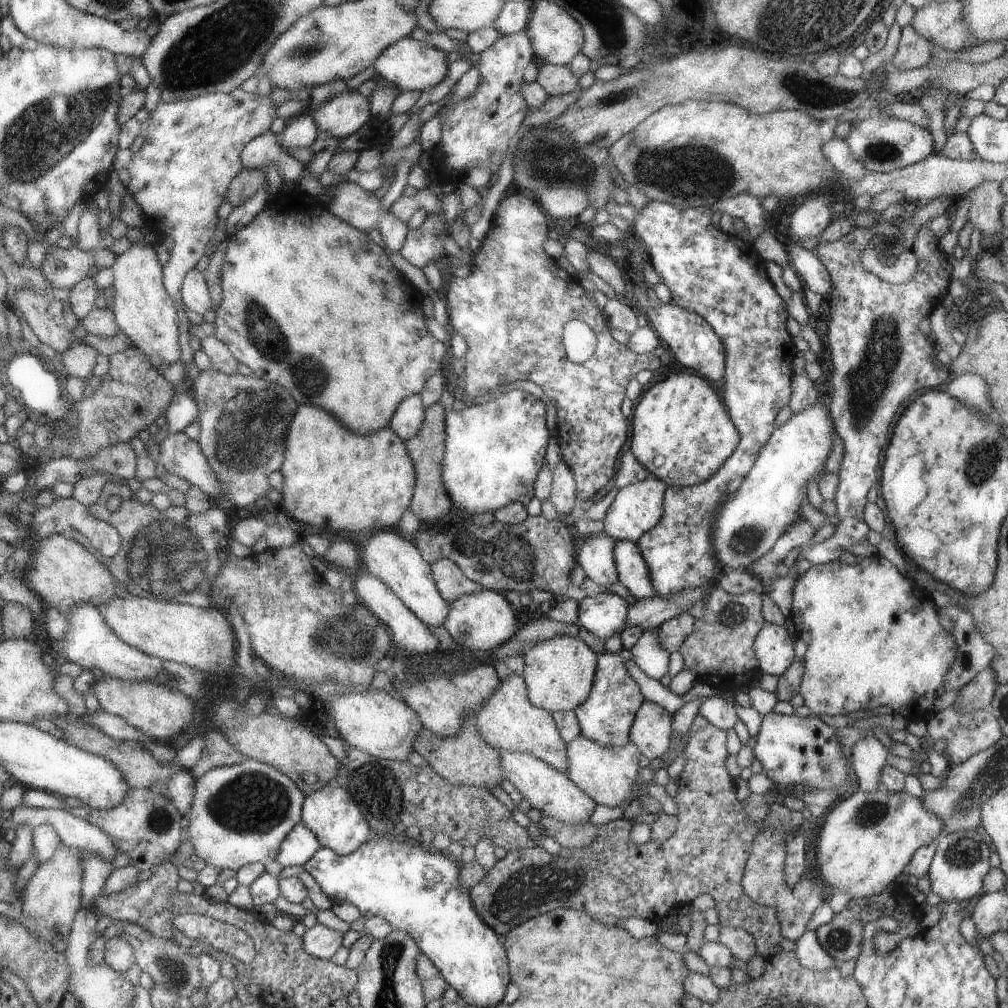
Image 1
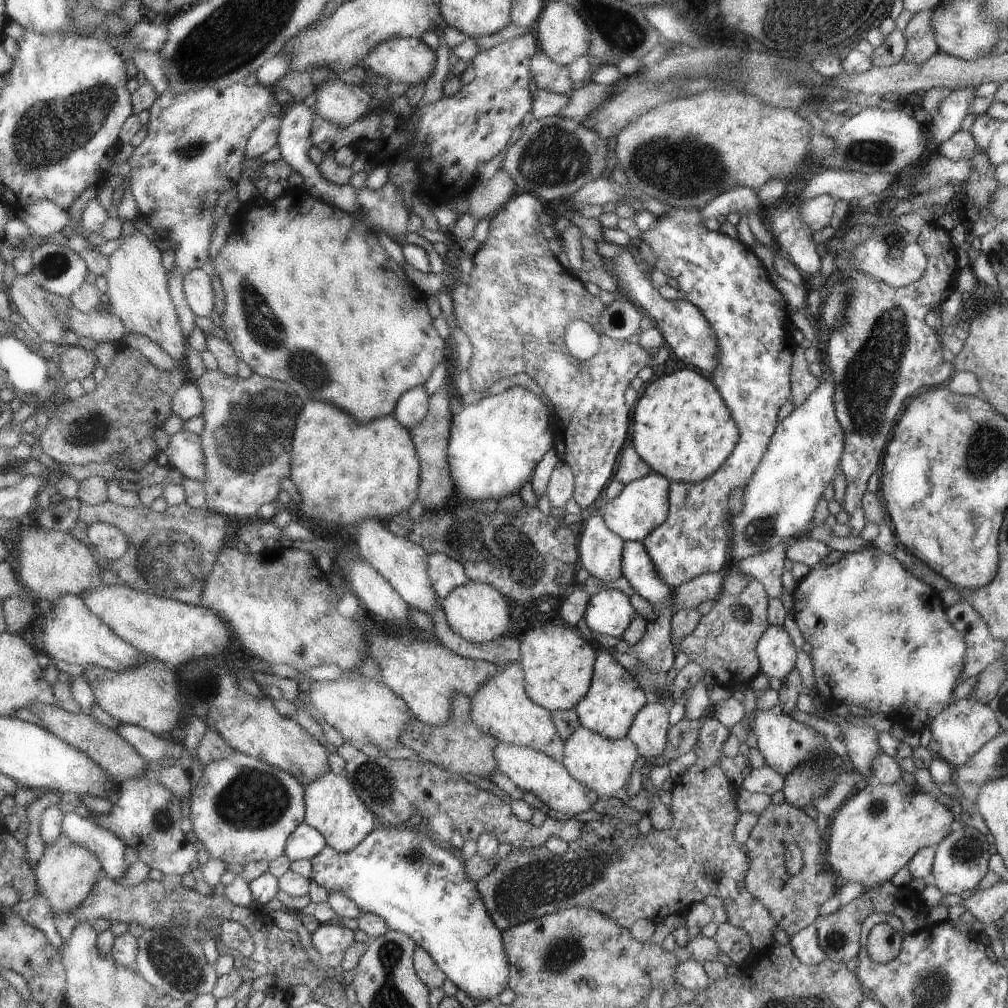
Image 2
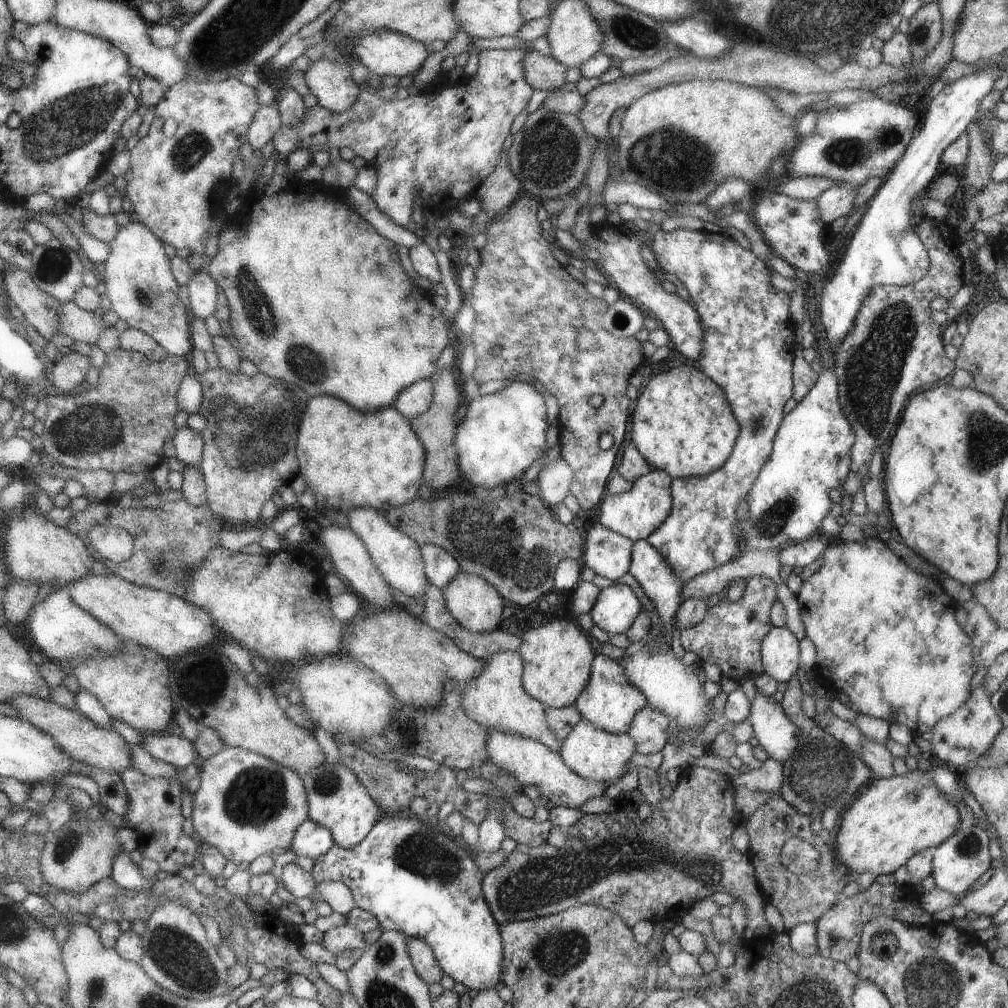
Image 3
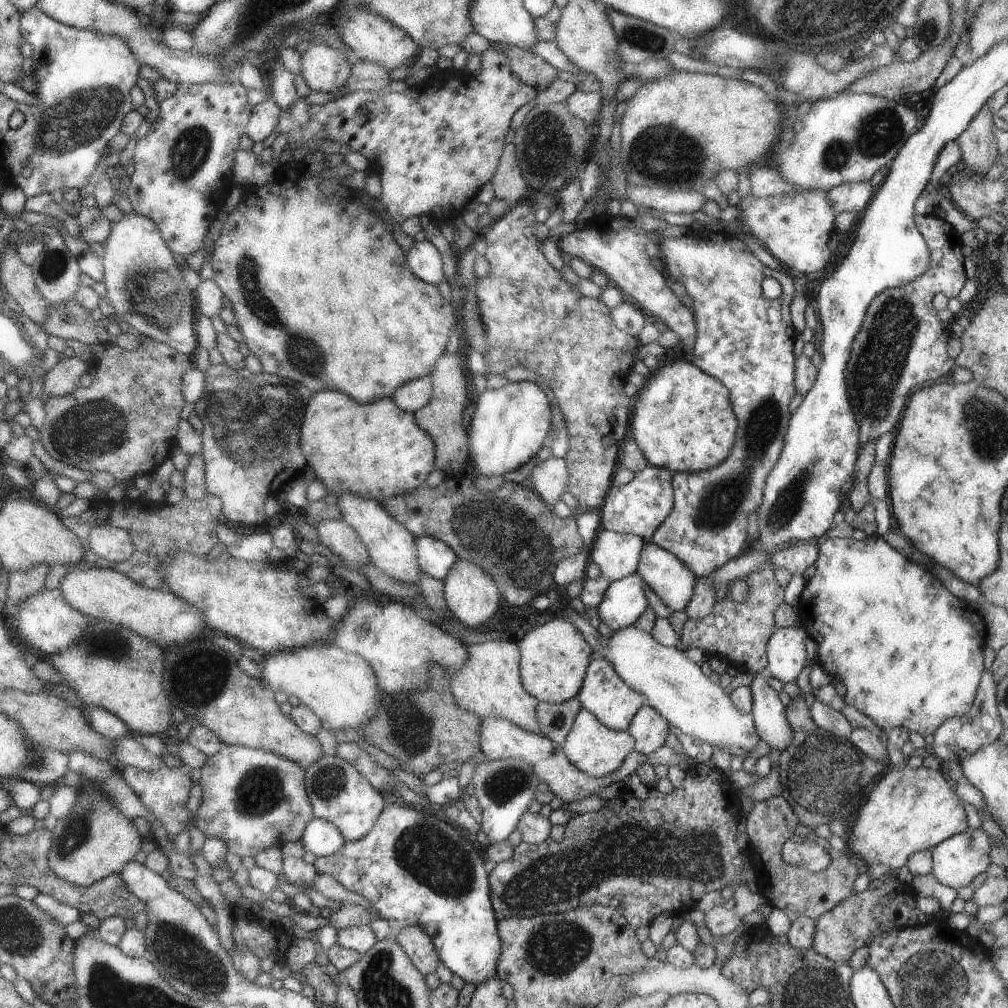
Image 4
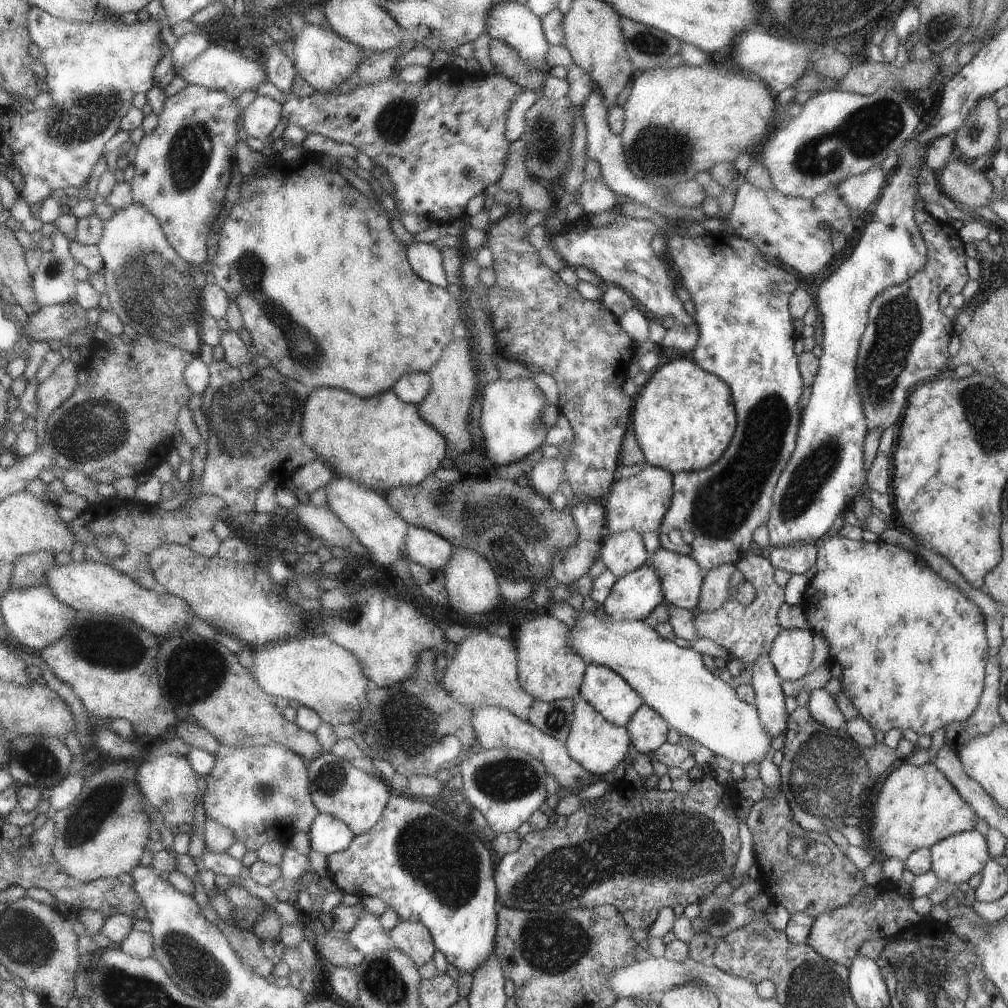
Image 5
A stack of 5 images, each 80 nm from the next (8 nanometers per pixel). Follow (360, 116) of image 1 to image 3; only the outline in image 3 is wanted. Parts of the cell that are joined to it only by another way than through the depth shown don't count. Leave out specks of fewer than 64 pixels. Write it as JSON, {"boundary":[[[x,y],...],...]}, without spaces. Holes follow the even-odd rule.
{"boundary":[[[316,60],[304,73],[317,104],[330,112],[348,111],[361,96],[360,88],[340,64],[334,64],[330,60]]]}

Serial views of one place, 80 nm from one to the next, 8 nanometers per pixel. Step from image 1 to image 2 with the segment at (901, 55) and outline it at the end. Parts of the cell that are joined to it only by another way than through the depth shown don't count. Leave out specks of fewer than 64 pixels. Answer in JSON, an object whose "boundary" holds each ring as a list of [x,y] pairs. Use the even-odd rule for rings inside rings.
{"boundary":[[[935,8],[914,13],[913,18],[903,30],[906,46],[902,61],[905,63],[919,65],[926,62],[933,54],[940,52],[931,30],[932,9]]]}

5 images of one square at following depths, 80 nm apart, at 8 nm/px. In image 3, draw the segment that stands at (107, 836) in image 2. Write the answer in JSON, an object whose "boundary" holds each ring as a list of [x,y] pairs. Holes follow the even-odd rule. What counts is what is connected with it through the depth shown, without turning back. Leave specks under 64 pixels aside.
{"boundary":[[[120,851],[114,859],[110,877],[122,887],[135,891],[153,891],[153,884],[156,882],[156,878],[145,877],[129,853],[124,851]]]}

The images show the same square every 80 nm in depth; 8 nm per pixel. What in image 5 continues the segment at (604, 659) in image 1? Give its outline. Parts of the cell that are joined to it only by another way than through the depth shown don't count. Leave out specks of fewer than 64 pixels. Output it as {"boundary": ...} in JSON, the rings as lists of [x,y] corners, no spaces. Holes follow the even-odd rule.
{"boundary":[[[601,664],[586,667],[579,694],[608,722],[625,727],[643,704],[642,697],[611,668]]]}

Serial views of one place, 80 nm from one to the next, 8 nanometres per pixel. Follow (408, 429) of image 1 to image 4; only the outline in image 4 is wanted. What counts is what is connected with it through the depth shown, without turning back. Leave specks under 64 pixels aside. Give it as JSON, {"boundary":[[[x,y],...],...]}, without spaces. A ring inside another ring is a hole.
{"boundary":[[[430,375],[404,383],[393,392],[394,402],[402,410],[416,414],[433,399],[433,386]]]}

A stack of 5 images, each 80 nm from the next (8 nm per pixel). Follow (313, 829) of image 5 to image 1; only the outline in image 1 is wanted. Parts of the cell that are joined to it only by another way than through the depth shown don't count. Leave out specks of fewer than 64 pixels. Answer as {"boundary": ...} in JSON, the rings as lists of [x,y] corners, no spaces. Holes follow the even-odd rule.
{"boundary":[[[301,822],[289,832],[278,849],[276,860],[285,866],[302,866],[321,847],[317,835]]]}

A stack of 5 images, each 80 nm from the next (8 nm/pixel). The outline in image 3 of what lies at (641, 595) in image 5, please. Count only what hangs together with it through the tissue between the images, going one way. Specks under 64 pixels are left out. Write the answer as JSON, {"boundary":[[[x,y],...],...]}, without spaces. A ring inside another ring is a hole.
{"boundary":[[[603,583],[594,606],[590,609],[593,624],[610,636],[626,632],[641,611],[636,594],[620,583],[613,586]]]}

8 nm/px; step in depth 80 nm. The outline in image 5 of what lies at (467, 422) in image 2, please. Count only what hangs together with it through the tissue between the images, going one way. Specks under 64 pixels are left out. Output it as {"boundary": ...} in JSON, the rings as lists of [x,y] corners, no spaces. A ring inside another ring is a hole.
{"boundary":[[[499,378],[487,382],[481,392],[481,400],[480,438],[483,440],[483,452],[488,468],[518,462],[544,444],[548,430],[540,415],[547,404],[547,398],[531,379],[517,378],[506,381]]]}

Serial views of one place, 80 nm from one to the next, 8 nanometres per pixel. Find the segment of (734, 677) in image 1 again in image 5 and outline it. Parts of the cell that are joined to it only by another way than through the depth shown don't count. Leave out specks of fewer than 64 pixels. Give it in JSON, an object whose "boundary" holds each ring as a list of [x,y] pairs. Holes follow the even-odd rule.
{"boundary":[[[751,551],[748,555],[742,556],[735,566],[742,571],[744,579],[754,587],[754,600],[747,605],[736,600],[727,600],[712,612],[693,616],[694,626],[697,627],[697,634],[702,640],[710,640],[710,644],[726,648],[732,659],[742,660],[742,664],[752,666],[759,656],[769,654],[775,636],[783,630],[778,624],[778,609],[785,602],[785,592],[774,580],[776,569],[768,560],[765,551]]]}

